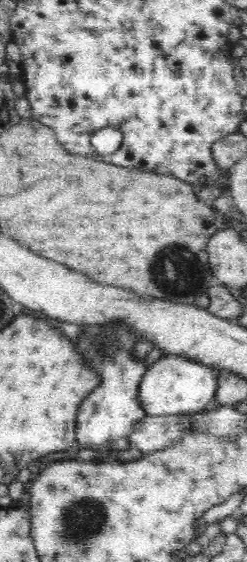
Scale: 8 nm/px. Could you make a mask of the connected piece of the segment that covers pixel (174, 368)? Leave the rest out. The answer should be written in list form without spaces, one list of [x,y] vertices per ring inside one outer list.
[[[163,355],[146,369],[139,382],[138,400],[144,413],[150,417],[166,417],[206,410],[216,396],[218,372],[213,366],[198,364],[185,356]]]

